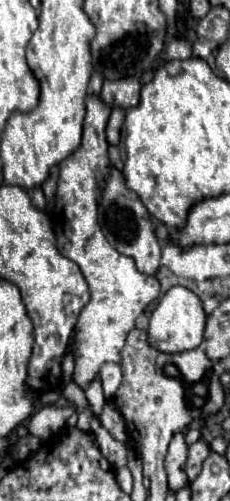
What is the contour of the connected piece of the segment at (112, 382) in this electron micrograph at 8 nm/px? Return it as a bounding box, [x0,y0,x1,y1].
[100,363,122,401]

